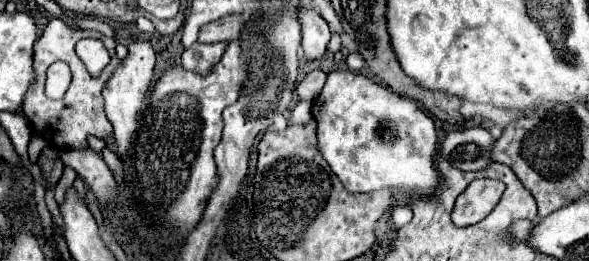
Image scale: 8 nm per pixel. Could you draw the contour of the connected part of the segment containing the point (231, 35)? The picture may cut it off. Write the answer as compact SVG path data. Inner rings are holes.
M224 16L224 18L216 20L216 22L204 24L200 28L198 42L210 44L210 42L230 42L230 40L236 40L240 36L240 26L242 26L240 16Z

